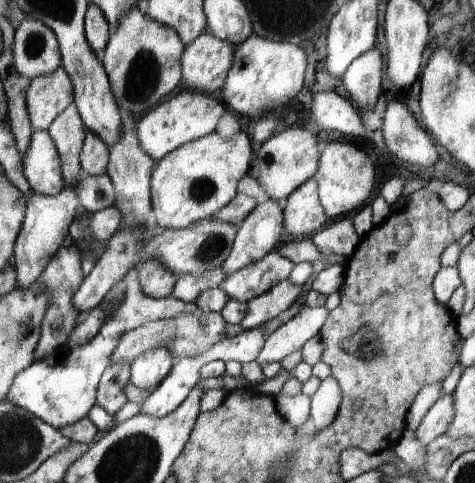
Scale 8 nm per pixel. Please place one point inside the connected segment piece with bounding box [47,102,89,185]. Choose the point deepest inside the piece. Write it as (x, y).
(68, 131)

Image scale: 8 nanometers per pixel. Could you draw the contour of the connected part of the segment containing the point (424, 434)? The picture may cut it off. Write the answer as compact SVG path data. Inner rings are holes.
M453 393L442 395L420 421L414 434L426 447L437 436L447 432L455 416L455 396Z

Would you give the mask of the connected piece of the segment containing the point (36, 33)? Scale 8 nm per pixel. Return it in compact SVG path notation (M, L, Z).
M24 18L14 31L13 63L28 80L52 74L61 65L59 42L51 28L34 18Z

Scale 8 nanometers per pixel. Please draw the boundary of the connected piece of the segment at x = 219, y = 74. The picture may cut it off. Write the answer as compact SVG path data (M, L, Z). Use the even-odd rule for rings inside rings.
M204 32L186 45L183 56L183 79L187 90L214 95L226 82L234 62L234 48L215 34Z

